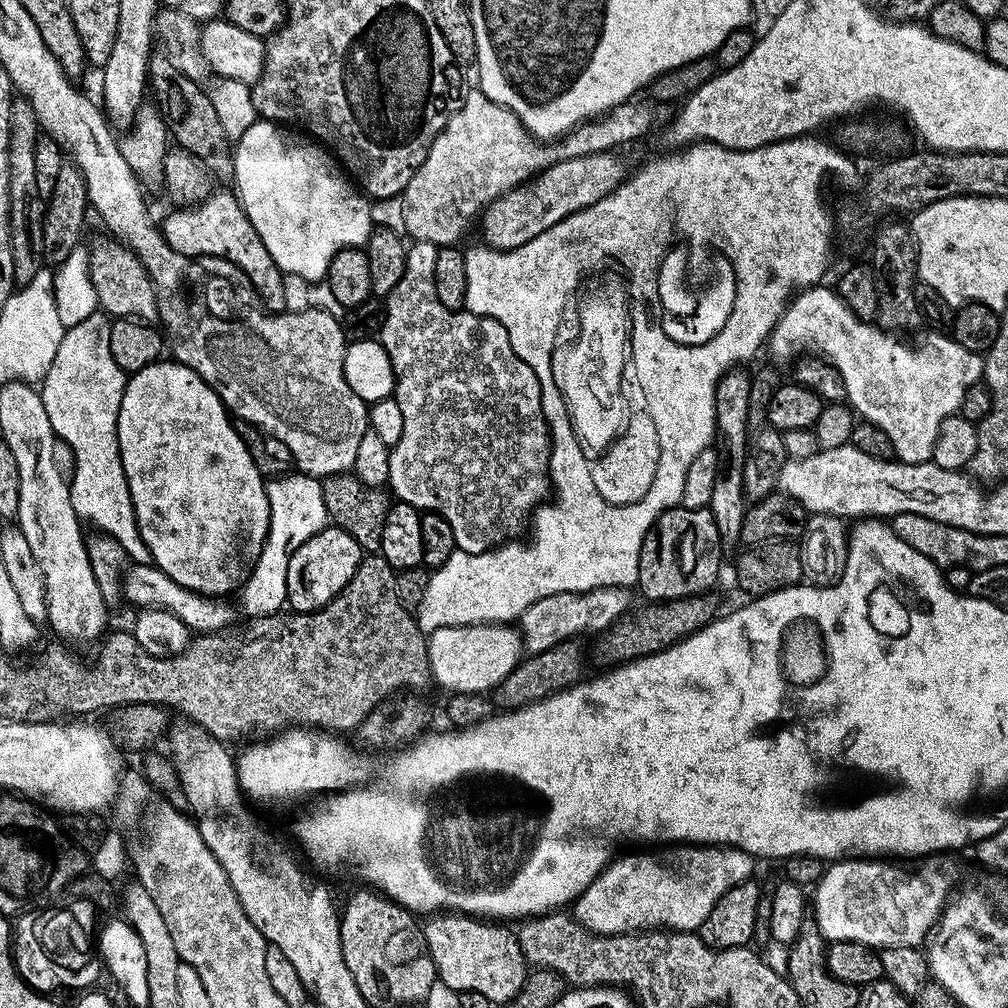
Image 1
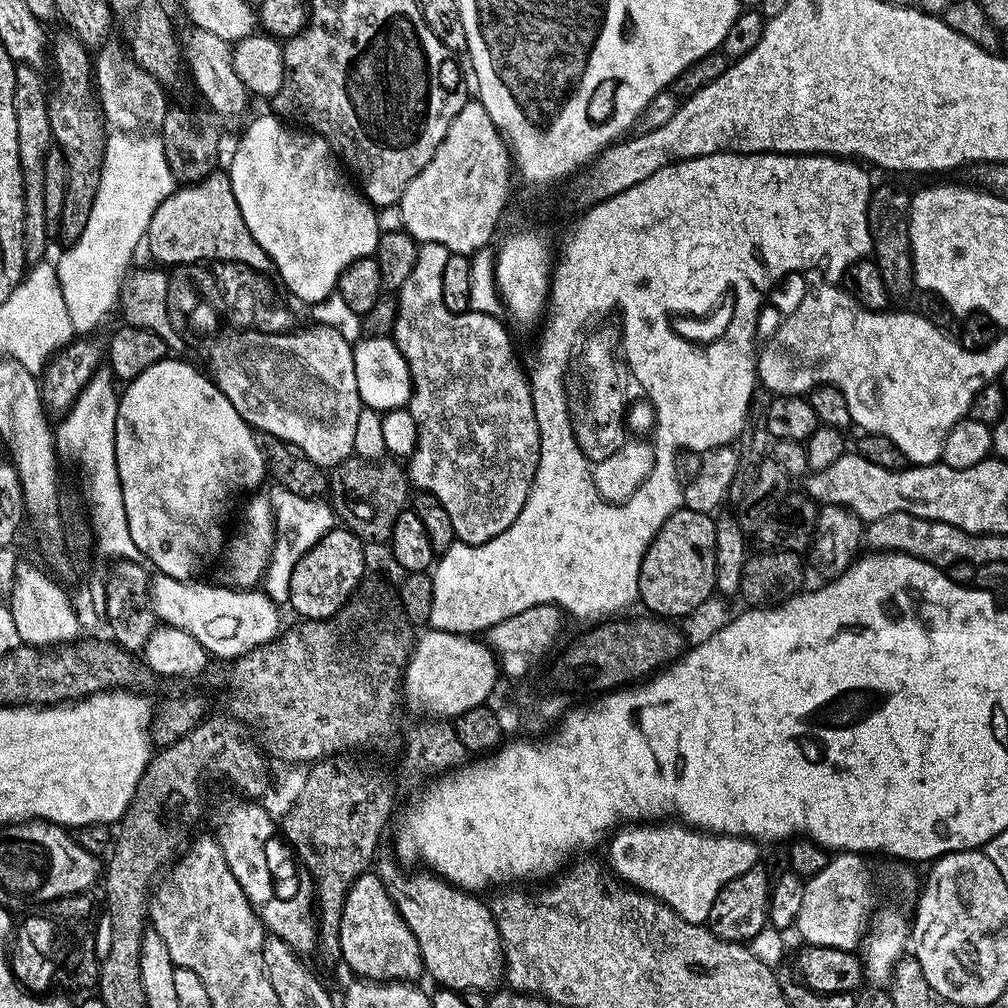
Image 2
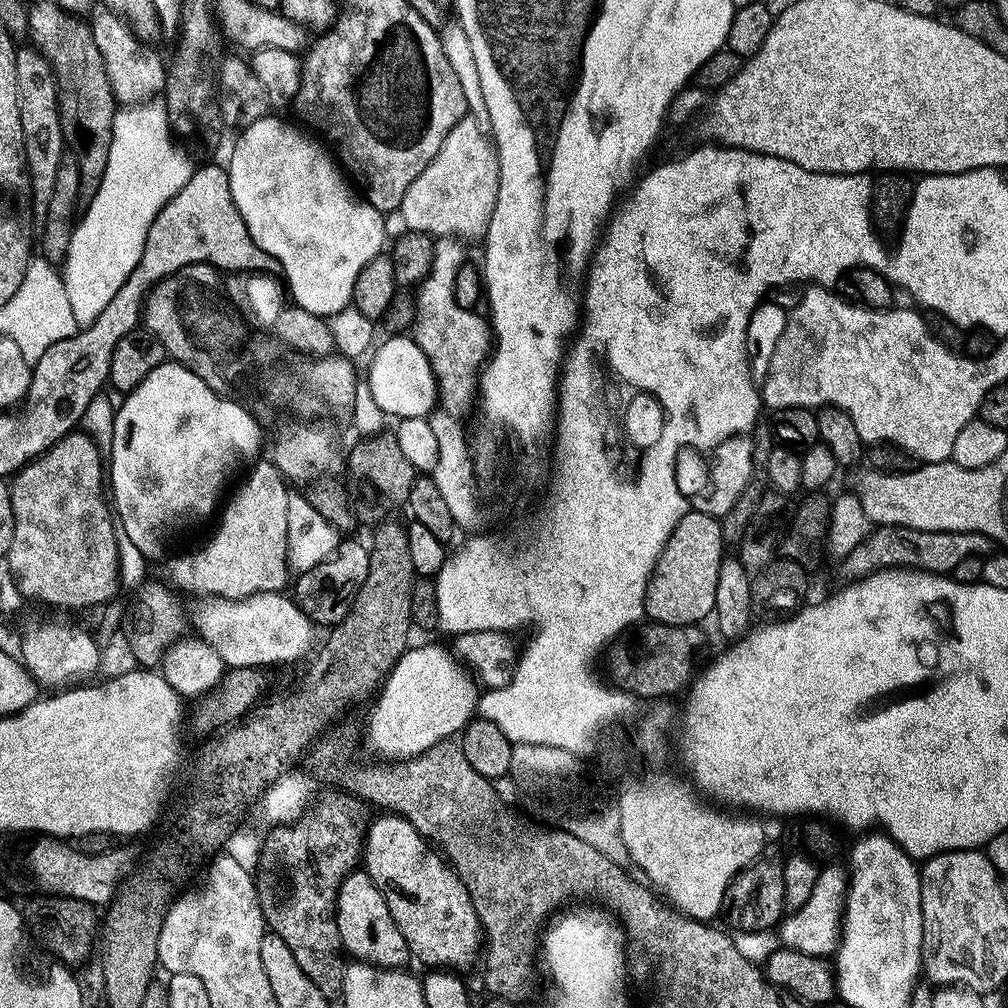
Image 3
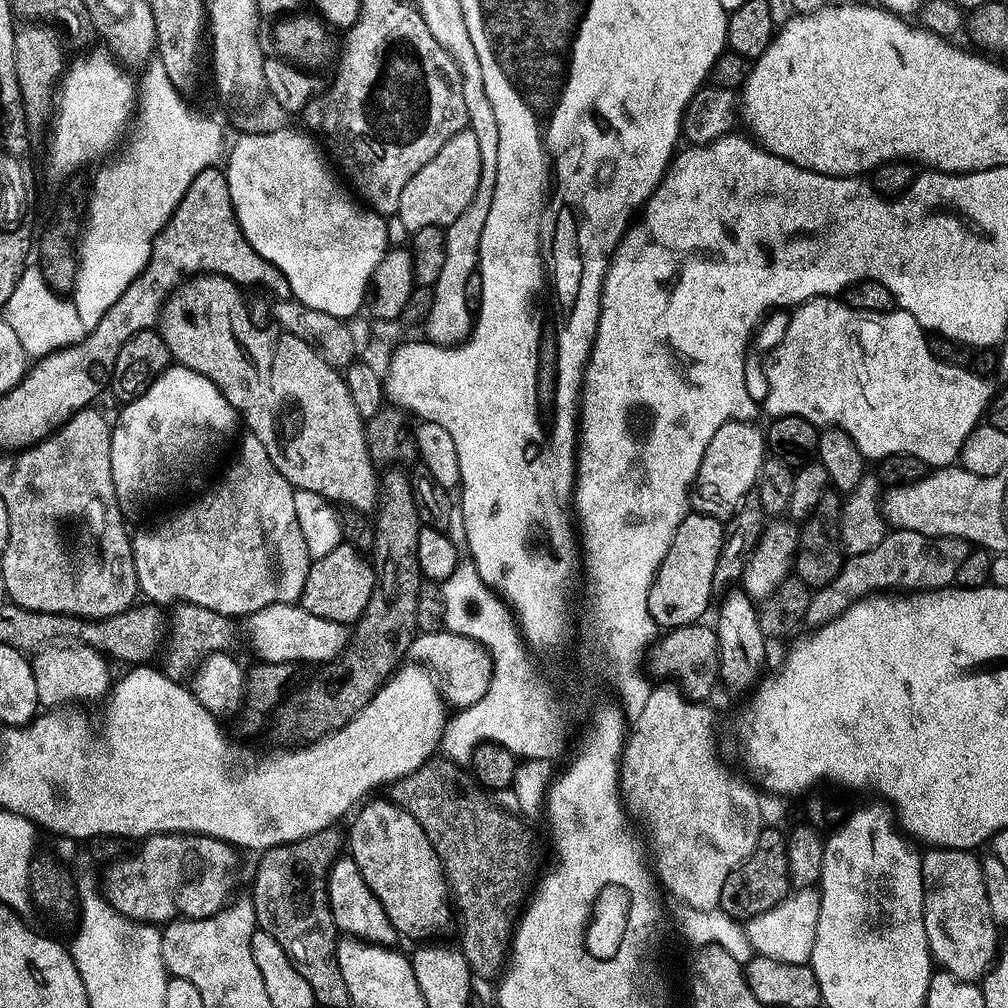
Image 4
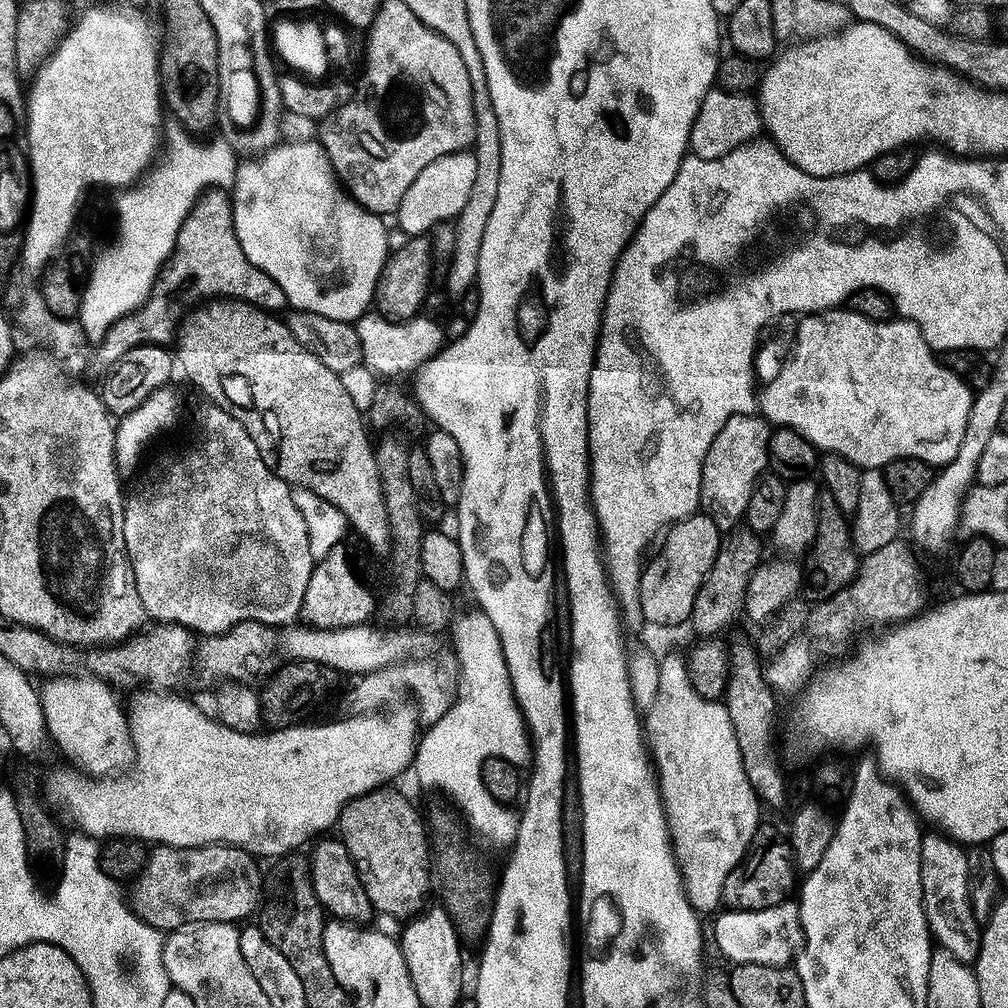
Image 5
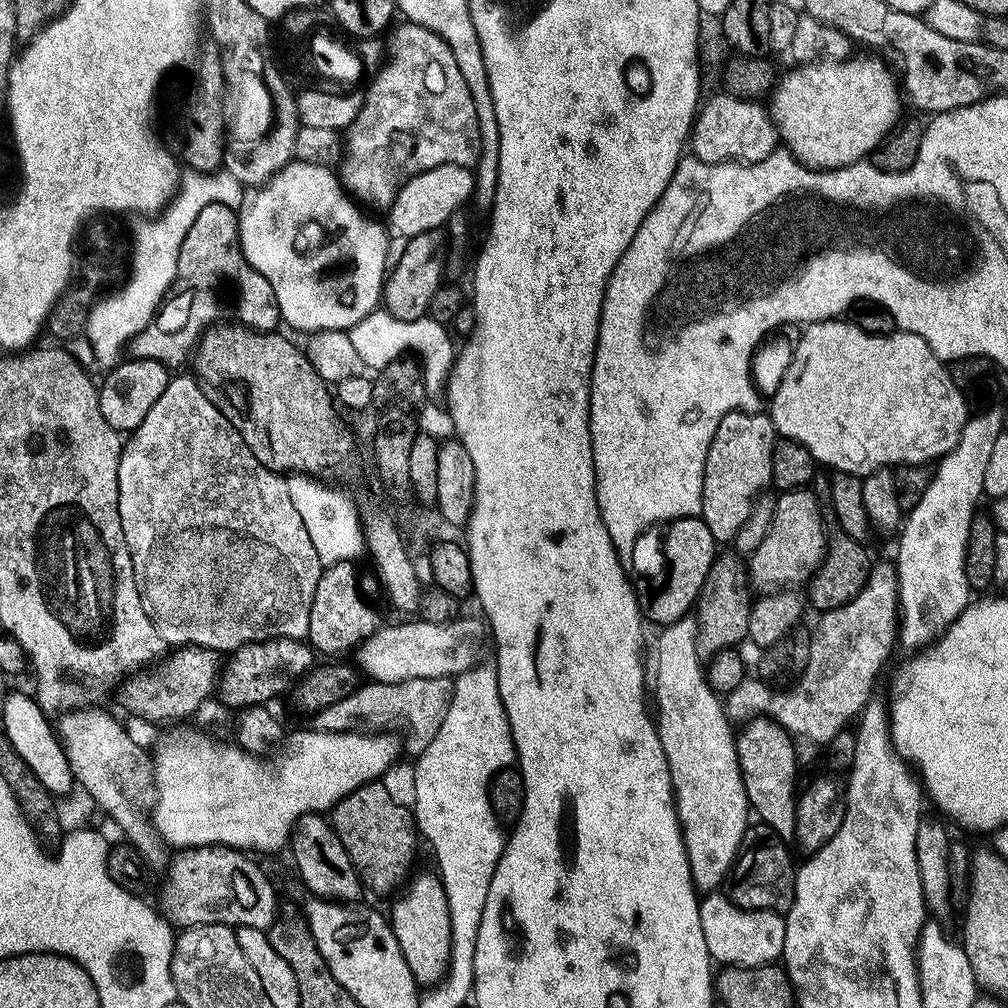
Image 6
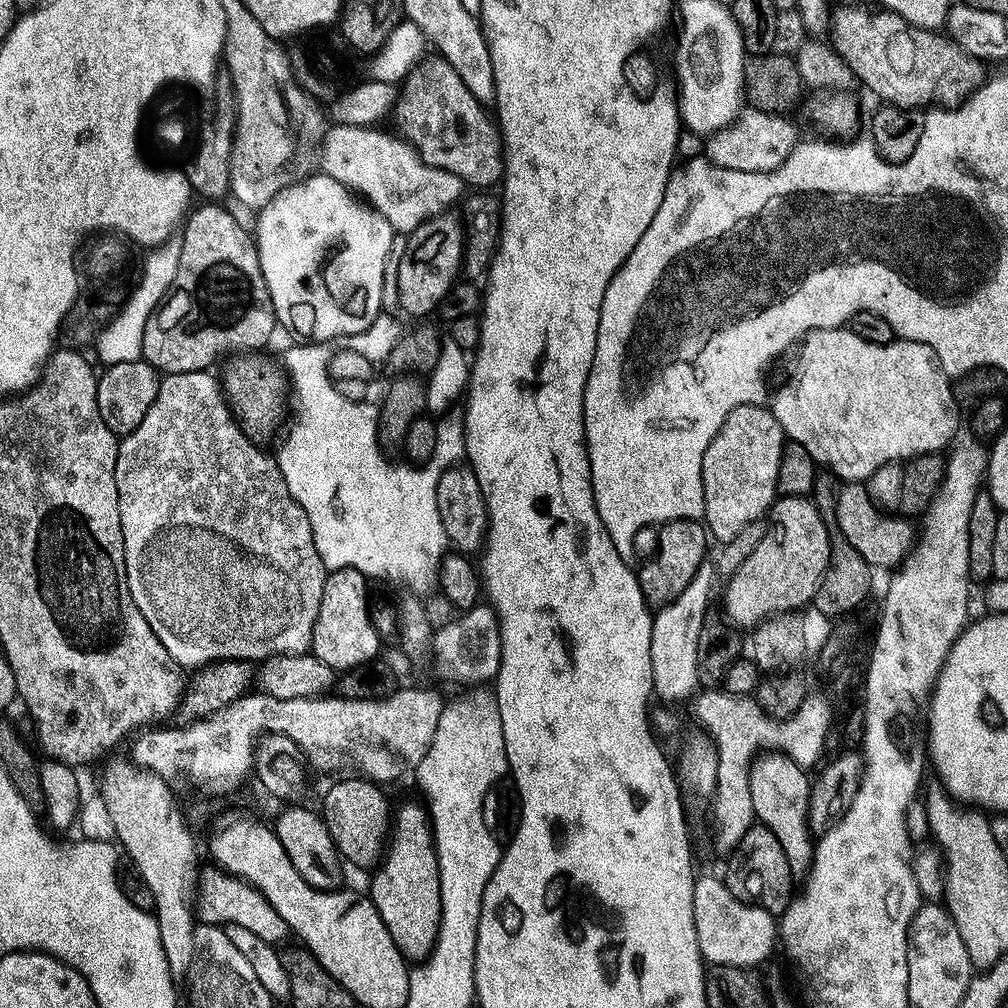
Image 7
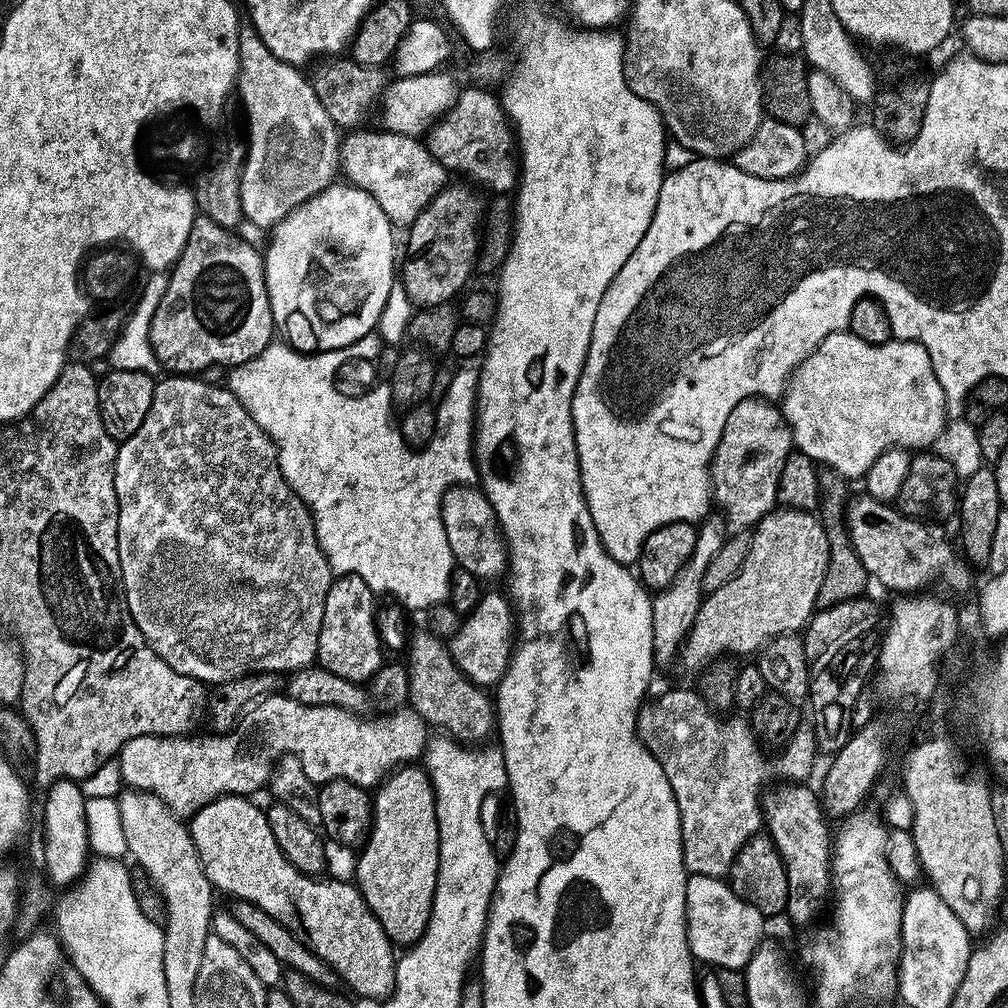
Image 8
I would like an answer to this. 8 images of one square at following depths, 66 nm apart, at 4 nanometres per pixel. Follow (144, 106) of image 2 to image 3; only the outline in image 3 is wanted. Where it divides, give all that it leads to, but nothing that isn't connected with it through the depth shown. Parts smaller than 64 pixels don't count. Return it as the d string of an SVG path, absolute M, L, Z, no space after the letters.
M95 7L90 16L90 23L94 42L97 42L103 64L106 66L106 76L110 80L112 95L119 105L132 106L147 102L163 91L166 87L167 67L149 43L109 8Z

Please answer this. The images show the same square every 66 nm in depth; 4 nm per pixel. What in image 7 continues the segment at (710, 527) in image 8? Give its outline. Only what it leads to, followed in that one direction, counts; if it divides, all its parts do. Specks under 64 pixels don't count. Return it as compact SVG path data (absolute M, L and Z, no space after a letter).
M705 562L694 574L693 580L673 601L661 607L652 618L650 638L650 666L652 667L652 687L657 697L664 700L684 700L697 695L698 646L705 635L704 619L708 616L708 603L712 600L712 580L714 568Z

